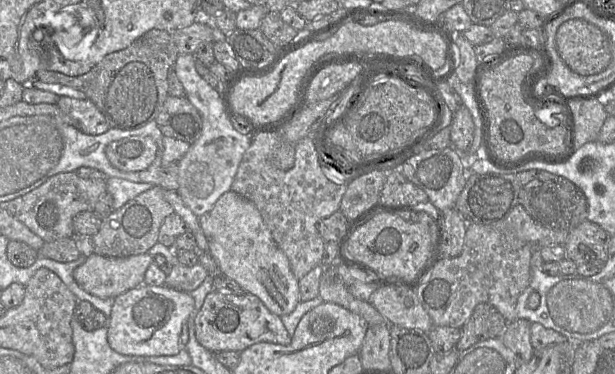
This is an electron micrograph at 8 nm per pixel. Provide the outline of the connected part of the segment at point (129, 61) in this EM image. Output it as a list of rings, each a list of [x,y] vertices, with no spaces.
[[[152,29],[126,48],[106,55],[85,74],[70,76],[41,69],[36,78],[45,83],[58,83],[82,91],[105,117],[110,128],[135,129],[155,121],[168,94],[168,75],[174,71],[178,57],[172,31]]]

